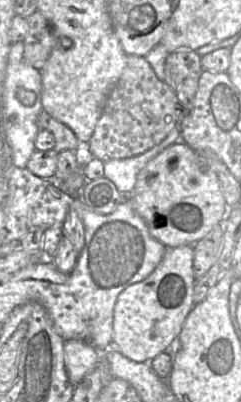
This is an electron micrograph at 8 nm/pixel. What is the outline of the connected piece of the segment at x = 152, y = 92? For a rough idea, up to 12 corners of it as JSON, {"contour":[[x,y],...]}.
{"contour":[[127,55],[87,143],[140,155],[182,119],[175,91]]}

